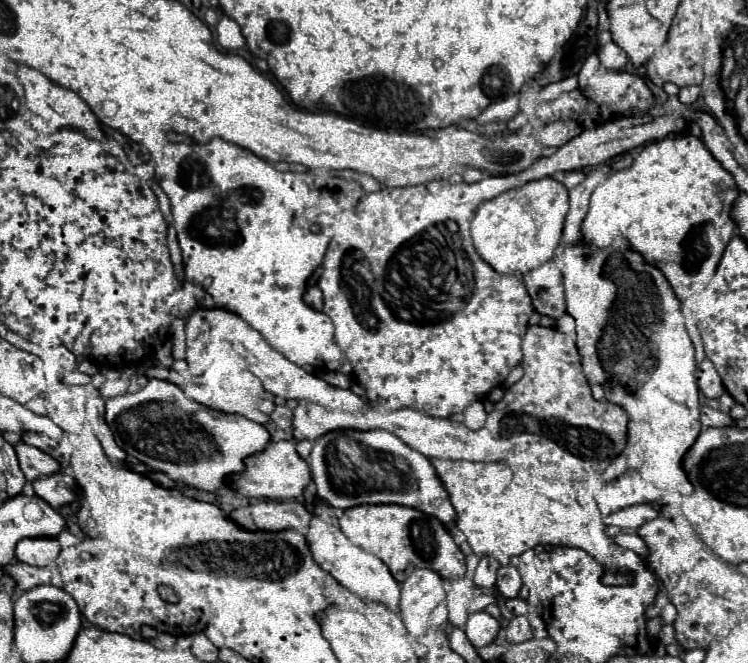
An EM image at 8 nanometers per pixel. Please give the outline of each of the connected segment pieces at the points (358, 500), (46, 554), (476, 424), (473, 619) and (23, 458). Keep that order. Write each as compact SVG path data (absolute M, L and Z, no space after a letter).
M330 431L314 441L308 465L316 485L316 497L328 507L350 509L358 505L396 503L420 509L444 523L454 519L446 489L428 457L408 447L390 431Z
M22 539L16 545L16 559L26 565L44 567L58 557L58 541L56 539Z
M474 401L466 411L464 411L464 425L478 431L484 427L484 421L486 421L486 411L484 411L484 405L480 401Z
M480 611L480 613L470 615L470 619L464 627L464 633L474 647L484 647L496 637L498 629L500 629L498 621L494 617L490 617L486 611Z
M16 443L14 449L16 449L20 469L28 481L36 479L38 475L48 475L48 473L54 473L60 469L58 463L54 459L50 459L50 455L46 455L44 451L40 451L32 445Z

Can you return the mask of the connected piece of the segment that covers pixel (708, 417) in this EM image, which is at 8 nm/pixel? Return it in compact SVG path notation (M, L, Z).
M710 405L702 407L700 421L702 421L702 425L712 425L712 427L722 427L722 425L730 425L732 423L732 419L726 413L722 413L718 409L712 409Z

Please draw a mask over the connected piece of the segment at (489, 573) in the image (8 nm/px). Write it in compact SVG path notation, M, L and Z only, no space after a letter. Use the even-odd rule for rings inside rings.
M484 555L484 557L480 557L480 563L478 563L472 579L474 579L474 583L476 583L478 587L490 589L490 587L494 587L494 583L496 583L496 573L498 573L498 569L500 569L498 559L496 559L494 555Z

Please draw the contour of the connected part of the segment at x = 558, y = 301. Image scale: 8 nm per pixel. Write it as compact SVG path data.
M556 259L542 263L524 275L526 293L532 299L532 309L550 319L564 317L564 283Z

